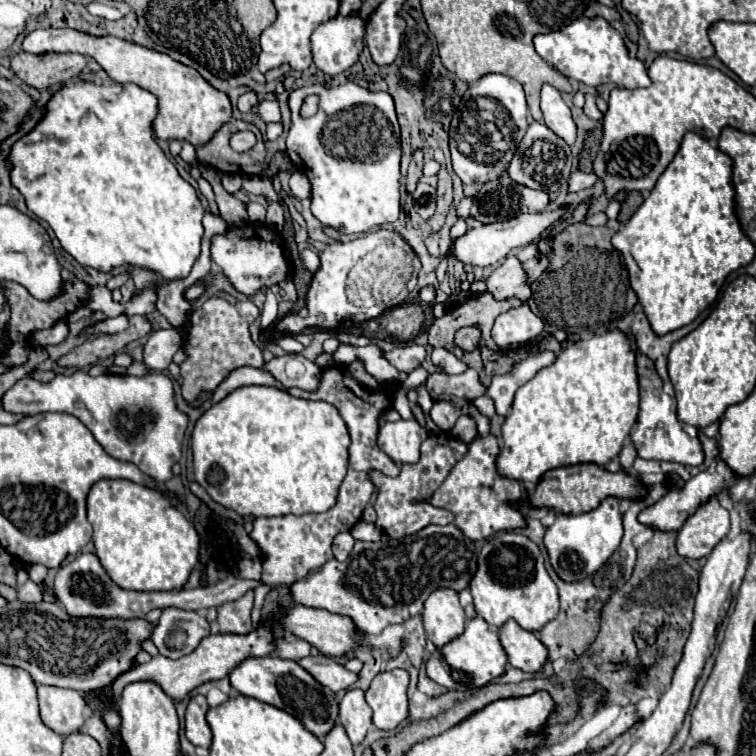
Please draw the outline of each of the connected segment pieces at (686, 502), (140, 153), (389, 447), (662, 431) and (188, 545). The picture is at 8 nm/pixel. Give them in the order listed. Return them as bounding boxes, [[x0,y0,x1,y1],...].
[[638,460,738,532],[8,80,204,280],[378,420,428,464],[630,352,704,466],[88,480,200,590]]

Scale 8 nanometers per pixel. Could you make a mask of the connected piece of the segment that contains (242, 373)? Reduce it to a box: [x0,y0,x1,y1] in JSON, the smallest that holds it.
[212,366,282,404]

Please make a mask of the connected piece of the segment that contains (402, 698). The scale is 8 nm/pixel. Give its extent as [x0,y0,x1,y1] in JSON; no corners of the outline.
[366,672,408,730]

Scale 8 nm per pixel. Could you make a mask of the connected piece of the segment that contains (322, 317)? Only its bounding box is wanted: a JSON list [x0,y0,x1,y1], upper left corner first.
[306,230,420,330]

